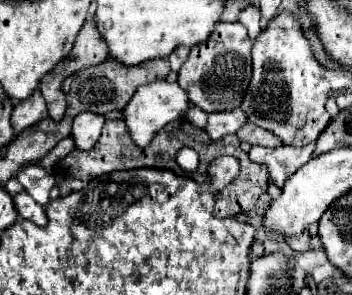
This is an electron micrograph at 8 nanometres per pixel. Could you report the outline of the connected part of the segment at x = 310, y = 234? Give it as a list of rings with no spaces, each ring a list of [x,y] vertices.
[[[310,225],[308,229],[304,229],[304,233],[300,233],[300,237],[288,237],[286,241],[294,251],[304,253],[310,251],[314,247],[320,247],[320,239],[318,239],[318,225]]]

